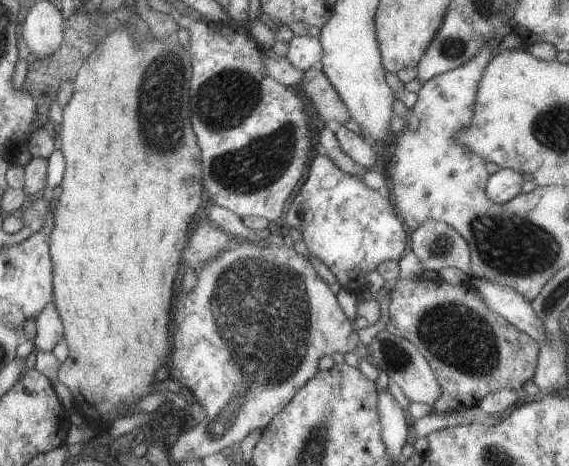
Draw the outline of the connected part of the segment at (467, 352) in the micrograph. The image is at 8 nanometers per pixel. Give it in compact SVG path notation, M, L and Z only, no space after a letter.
M440 277L438 280L400 278L388 294L389 322L406 338L428 362L438 386L440 396L432 404L436 411L458 411L476 406L486 394L500 389L518 389L534 376L538 343L507 320L492 312L468 281L451 286Z

